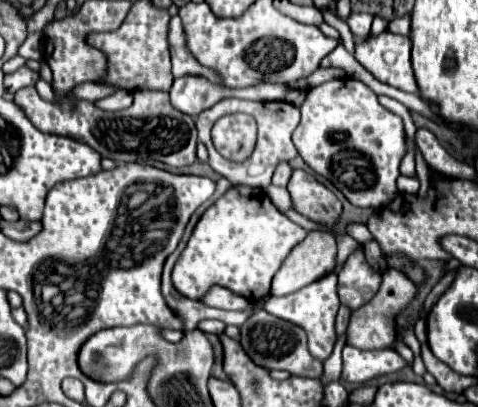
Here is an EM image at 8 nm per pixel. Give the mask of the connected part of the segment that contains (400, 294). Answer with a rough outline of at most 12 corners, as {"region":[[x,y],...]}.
{"region":[[397,269],[383,273],[371,303],[351,313],[347,344],[385,349],[395,317],[415,297]]}

